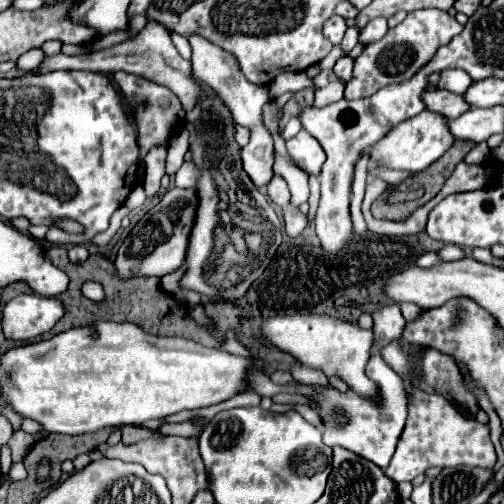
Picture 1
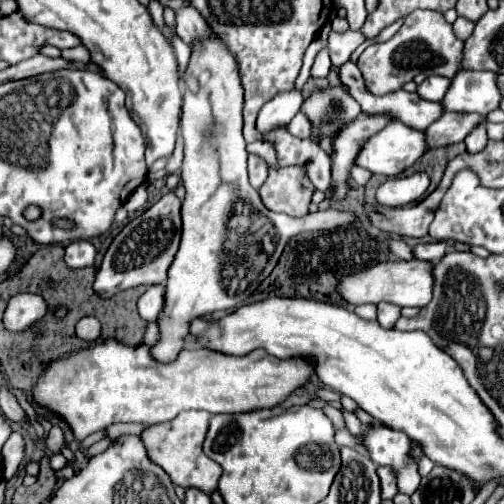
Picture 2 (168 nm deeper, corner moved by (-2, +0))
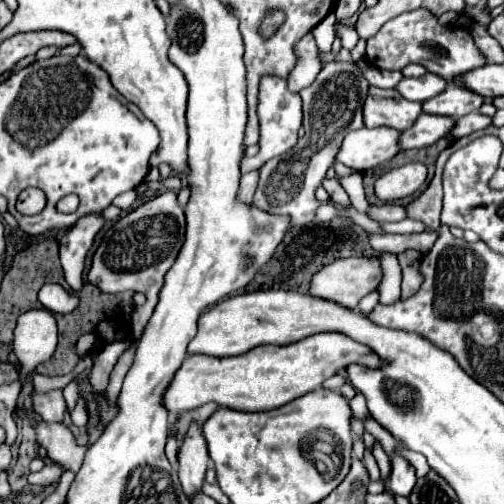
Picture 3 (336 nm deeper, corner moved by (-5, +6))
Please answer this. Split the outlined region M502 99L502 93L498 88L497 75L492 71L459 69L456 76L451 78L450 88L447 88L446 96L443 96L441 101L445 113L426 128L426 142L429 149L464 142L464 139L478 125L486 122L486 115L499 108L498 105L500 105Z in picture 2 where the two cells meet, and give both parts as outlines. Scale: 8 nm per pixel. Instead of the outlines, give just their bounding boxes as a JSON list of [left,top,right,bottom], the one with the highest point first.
[[441,69,502,116],[426,112,486,149]]

